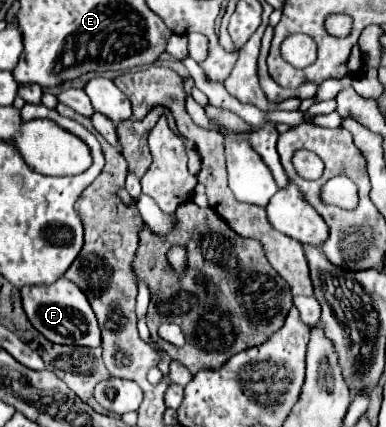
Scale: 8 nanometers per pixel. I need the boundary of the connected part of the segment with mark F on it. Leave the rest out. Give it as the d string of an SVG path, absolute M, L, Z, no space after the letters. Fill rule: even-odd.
M60 278L50 286L28 286L20 290L20 296L28 320L50 342L76 344L76 346L100 346L100 328L96 316L86 300L86 294L74 282ZM74 312L78 312L80 316L74 316Z

